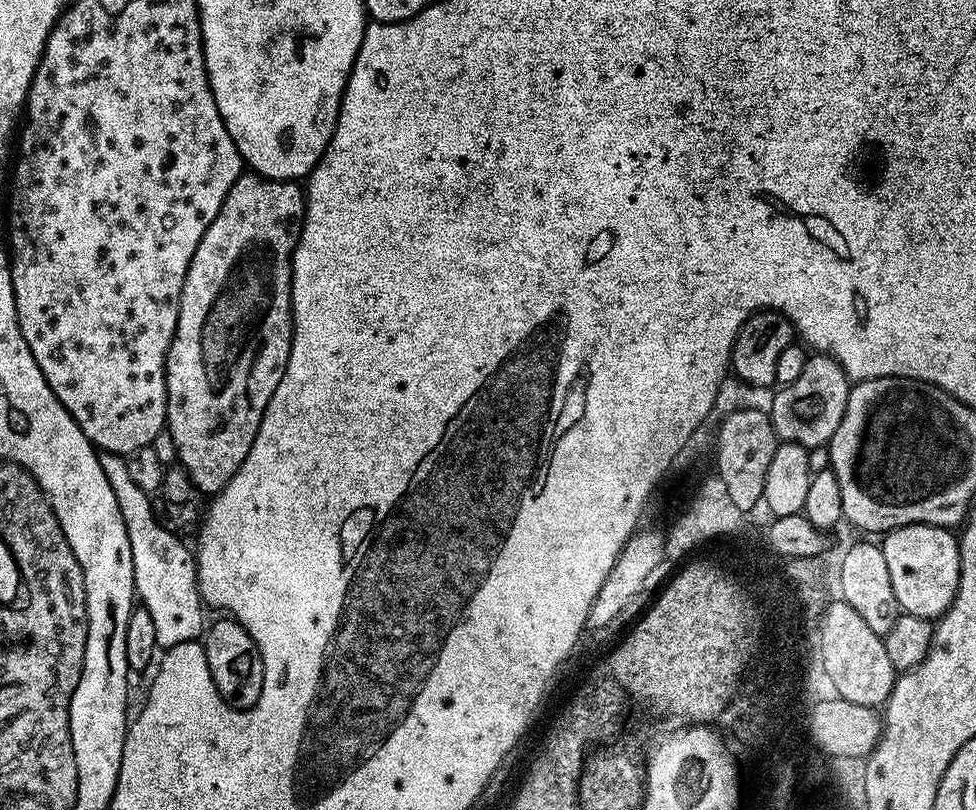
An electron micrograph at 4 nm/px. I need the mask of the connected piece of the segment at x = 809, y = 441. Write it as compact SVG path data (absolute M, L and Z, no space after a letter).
M816 354L809 359L806 366L802 366L802 375L796 381L783 385L780 393L772 400L770 415L777 437L785 444L801 444L803 448L815 450L823 449L831 440L834 430L838 430L838 422L842 422L842 414L846 410L850 381L842 366L833 356Z

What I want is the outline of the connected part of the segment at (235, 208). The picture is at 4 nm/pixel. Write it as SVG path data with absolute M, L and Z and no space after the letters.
M242 174L230 186L230 194L222 202L222 210L206 226L206 234L202 234L202 242L194 250L194 258L190 258L190 270L186 270L186 282L182 282L182 294L178 306L178 326L174 330L174 338L170 342L170 350L164 367L166 378L166 394L168 405L166 429L174 442L176 460L185 469L195 488L201 494L213 496L224 488L226 482L234 476L238 466L246 462L246 454L250 454L250 446L254 446L254 438L258 434L258 426L262 422L262 414L266 414L266 406L278 390L278 382L282 382L282 374L286 370L286 362L290 358L292 345L292 251L296 248L296 240L304 225L305 189L295 180L270 180L259 174Z

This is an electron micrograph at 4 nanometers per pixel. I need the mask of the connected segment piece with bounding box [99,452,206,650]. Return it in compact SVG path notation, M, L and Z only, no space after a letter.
M100 452L100 465L110 488L118 501L118 510L122 513L122 520L126 525L127 537L130 539L131 560L134 566L135 595L141 604L150 613L153 621L156 642L159 649L181 645L182 642L199 639L206 628L206 613L203 600L200 597L200 588L197 586L197 572L195 553L176 536L173 530L162 528L159 517L151 509L151 497L138 486L129 468L129 461L117 452Z

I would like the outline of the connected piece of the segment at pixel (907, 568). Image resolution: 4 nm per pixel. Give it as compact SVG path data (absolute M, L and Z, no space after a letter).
M907 524L883 537L886 566L894 585L894 598L907 615L929 622L944 615L954 602L960 581L960 545L949 529L929 524Z

